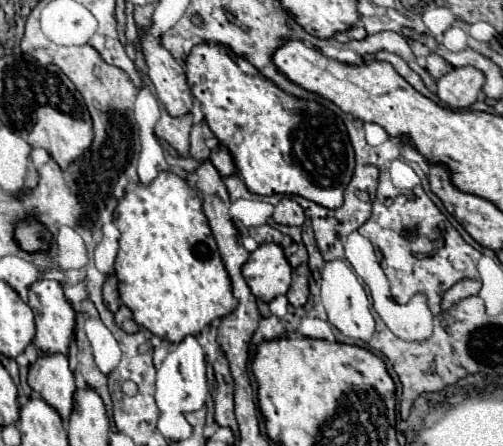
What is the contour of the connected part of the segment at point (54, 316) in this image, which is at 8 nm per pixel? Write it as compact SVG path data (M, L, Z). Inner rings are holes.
M40 279L38 283L34 283L30 287L28 305L30 305L30 309L34 311L34 317L36 317L36 337L34 337L32 343L36 345L40 355L54 355L54 353L68 355L70 343L74 339L74 329L76 329L76 311L72 309L68 299L64 297L62 285L56 283L56 281Z

